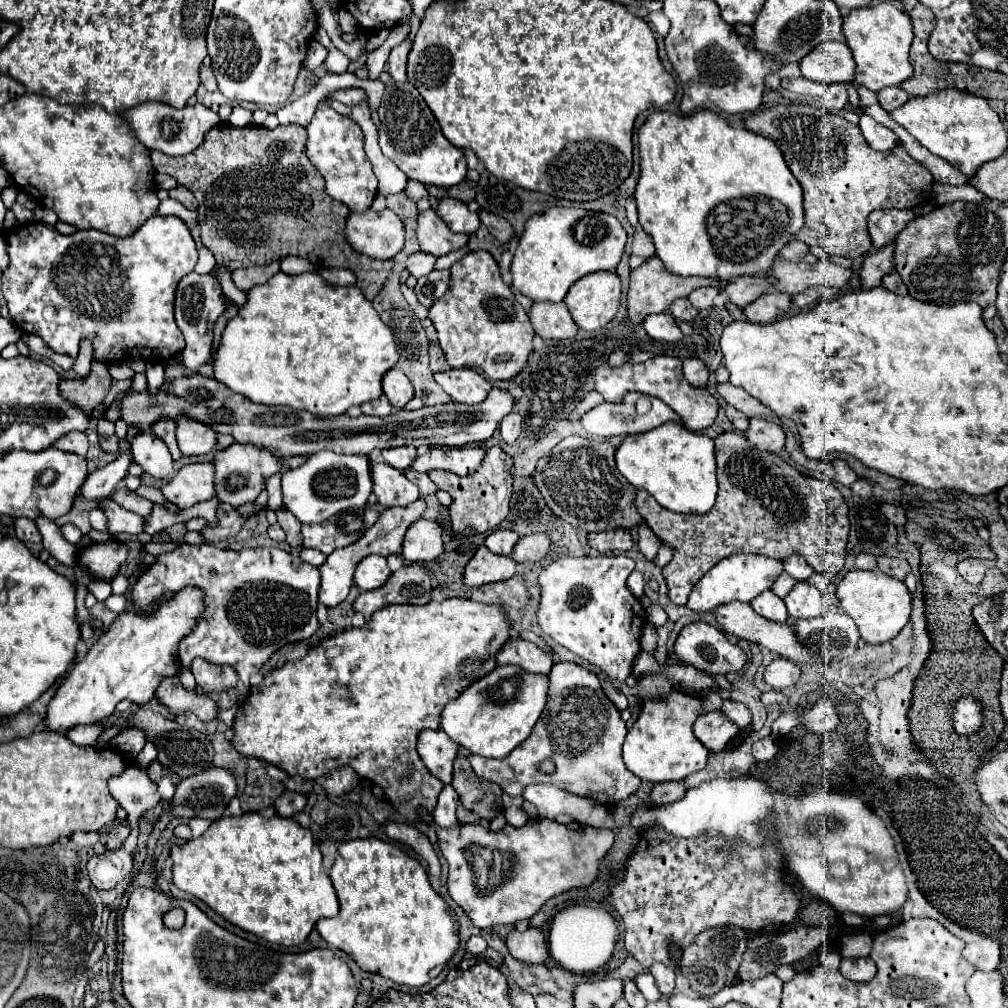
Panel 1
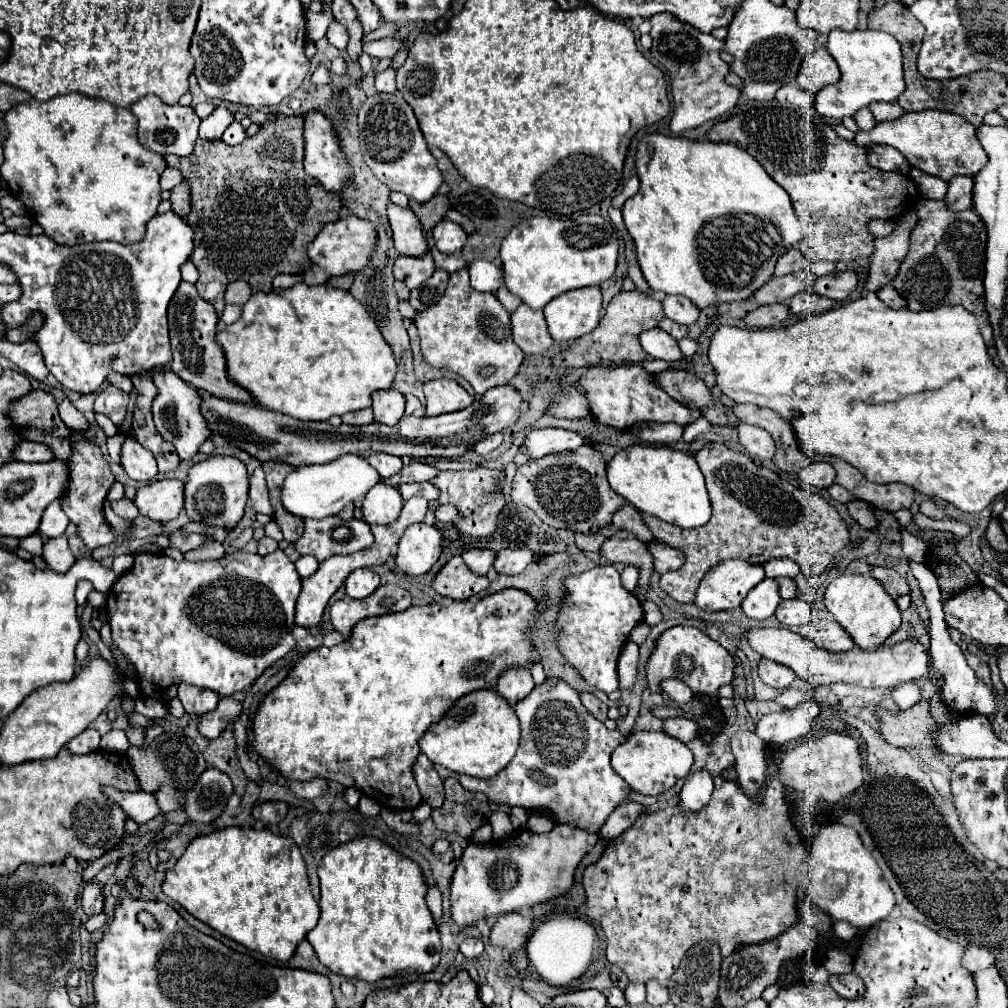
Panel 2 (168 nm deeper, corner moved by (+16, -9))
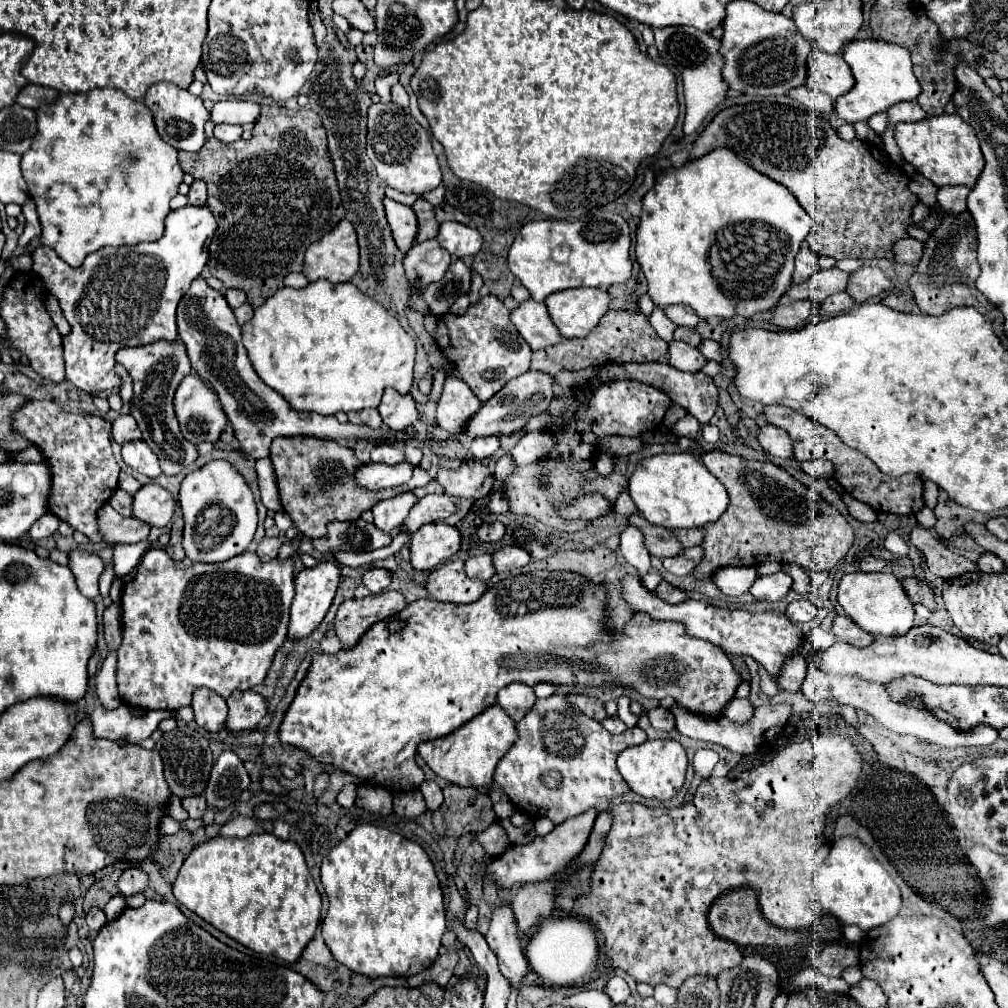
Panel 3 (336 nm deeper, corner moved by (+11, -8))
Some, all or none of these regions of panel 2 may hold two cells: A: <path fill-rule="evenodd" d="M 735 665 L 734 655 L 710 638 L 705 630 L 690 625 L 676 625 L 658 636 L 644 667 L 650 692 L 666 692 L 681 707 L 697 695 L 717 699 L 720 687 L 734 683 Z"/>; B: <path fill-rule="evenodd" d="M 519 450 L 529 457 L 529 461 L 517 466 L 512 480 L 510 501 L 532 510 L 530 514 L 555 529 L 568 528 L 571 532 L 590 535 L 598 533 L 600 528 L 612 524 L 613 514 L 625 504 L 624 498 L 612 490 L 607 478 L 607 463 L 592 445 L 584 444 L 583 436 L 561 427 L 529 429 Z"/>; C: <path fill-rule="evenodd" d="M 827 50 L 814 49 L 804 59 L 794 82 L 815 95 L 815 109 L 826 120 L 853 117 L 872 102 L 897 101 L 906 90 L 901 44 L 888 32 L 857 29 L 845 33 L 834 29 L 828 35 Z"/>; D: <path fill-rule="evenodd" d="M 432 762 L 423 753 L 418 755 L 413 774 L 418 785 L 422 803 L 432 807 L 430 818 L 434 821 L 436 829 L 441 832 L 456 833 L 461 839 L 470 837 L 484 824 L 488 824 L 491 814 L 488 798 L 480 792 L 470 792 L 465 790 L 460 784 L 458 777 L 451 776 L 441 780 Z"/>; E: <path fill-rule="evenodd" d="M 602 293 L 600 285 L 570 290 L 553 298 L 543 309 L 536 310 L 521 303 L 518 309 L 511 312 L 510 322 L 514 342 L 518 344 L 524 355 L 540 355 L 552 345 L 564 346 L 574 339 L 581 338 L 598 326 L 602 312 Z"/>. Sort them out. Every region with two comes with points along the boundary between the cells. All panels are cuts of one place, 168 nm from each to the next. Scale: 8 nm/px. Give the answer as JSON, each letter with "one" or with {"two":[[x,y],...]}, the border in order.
{"A":{"two":[[663,691],[660,684],[666,678],[679,678],[691,689],[694,695]]},"B":{"two":[[583,444],[569,451],[550,453],[530,460]]},"C":{"two":[[827,50],[835,61],[840,76],[836,83],[825,85],[814,94]]},"D":{"two":[[443,780],[443,803],[439,807],[432,809]]},"E":{"two":[[543,309],[547,332],[556,343]]}}

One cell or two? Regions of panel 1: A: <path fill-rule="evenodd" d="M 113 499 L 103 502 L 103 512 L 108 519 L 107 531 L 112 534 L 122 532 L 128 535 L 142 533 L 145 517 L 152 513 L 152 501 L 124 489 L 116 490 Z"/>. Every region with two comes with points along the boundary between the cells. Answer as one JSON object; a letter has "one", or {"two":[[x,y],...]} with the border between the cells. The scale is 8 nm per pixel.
{"A":{"two":[[112,501],[118,502],[124,508],[144,518]]}}

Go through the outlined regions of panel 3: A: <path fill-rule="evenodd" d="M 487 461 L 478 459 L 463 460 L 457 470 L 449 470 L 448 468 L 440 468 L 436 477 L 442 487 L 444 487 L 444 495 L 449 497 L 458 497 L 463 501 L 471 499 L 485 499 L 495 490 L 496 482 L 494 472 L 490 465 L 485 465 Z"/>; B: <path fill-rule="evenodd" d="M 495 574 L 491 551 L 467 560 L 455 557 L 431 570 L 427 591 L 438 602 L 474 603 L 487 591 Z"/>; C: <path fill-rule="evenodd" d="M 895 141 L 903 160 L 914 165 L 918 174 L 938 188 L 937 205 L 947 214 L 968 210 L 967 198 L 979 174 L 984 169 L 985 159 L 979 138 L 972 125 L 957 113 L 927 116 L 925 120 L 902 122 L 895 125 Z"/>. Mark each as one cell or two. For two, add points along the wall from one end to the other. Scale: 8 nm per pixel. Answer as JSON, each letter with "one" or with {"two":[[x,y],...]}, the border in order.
{"A":"one","B":{"two":[[464,560],[464,571],[471,578],[488,583]]},"C":{"two":[[938,188],[947,184],[967,184],[971,188]]}}

